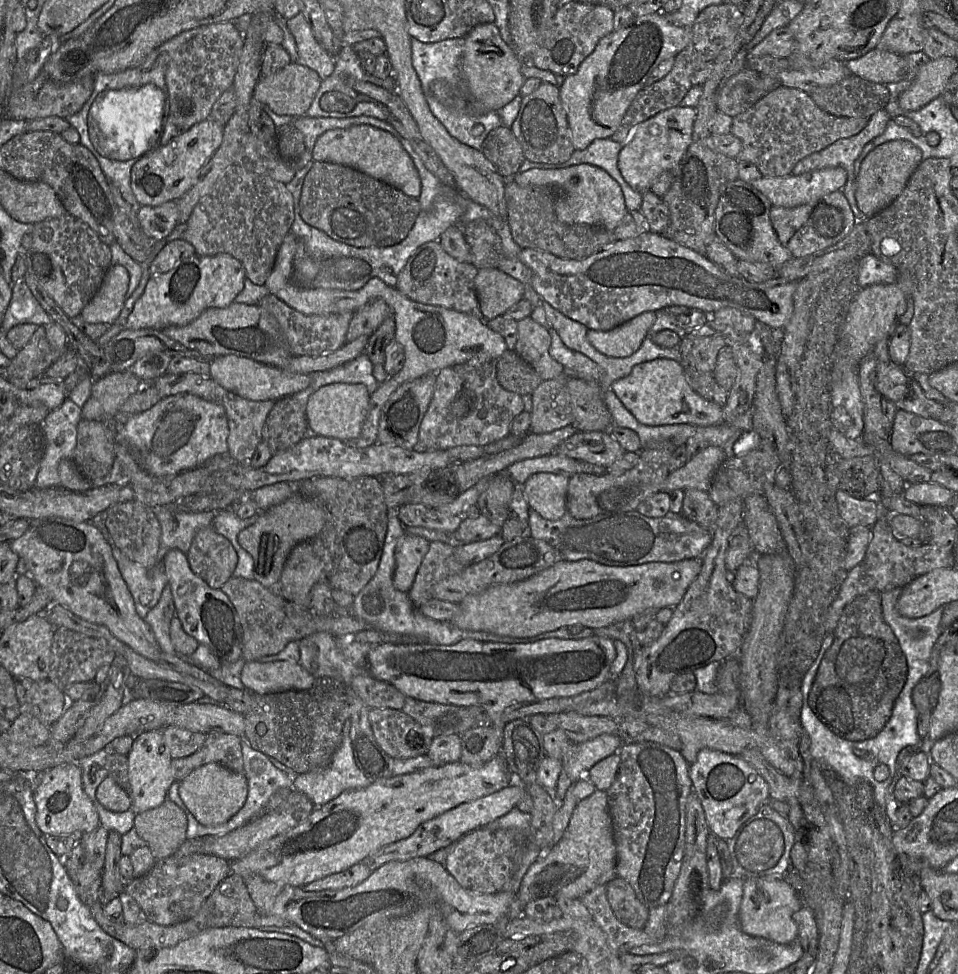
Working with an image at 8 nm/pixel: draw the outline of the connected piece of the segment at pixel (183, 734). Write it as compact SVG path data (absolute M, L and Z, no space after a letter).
M169 726L162 730L164 744L172 759L188 757L194 754L204 743L206 734Z

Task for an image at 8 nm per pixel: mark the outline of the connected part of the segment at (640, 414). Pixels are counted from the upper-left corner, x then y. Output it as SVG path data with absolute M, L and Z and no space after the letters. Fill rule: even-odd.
M660 358L637 364L628 376L614 381L610 389L638 422L647 426L690 424L707 427L723 422L723 406L698 395L686 380L683 364L675 360Z

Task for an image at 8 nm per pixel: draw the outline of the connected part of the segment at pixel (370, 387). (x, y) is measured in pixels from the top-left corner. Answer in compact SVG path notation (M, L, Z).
M362 353L353 360L337 366L331 370L316 371L311 375L310 385L293 395L302 404L307 404L309 397L319 388L332 383L356 384L362 383L372 395L380 383L373 375L373 363L366 353Z

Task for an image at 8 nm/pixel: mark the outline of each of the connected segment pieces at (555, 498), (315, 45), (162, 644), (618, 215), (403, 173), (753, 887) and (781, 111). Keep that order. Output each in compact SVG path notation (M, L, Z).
M536 473L522 484L529 508L542 518L556 521L566 512L569 476L566 474Z
M300 12L295 17L288 19L286 21L286 25L295 39L295 43L299 55L297 62L292 62L292 63L298 63L307 66L308 68L317 72L321 80L325 80L326 78L330 77L334 72L335 57L330 55L317 41L317 39L313 34L310 24L306 20L303 13Z
M167 584L161 594L160 600L148 615L144 618L151 628L157 643L163 653L171 654L185 660L186 662L196 665L189 656L177 653L170 640L170 622L175 616L175 606L170 586Z
M589 164L563 169L530 169L511 178L520 186L553 186L560 192L555 204L557 219L565 224L586 224L603 227L611 232L627 213L618 183L604 170Z
M362 124L325 132L317 140L312 158L317 162L349 166L399 189L410 197L418 199L420 196L421 180L409 154L392 134L371 125Z
M784 877L744 879L739 926L748 935L767 938L779 944L790 944L798 938L798 929L793 915L802 905L803 901L798 892Z
M779 85L732 118L731 134L742 144L735 159L755 165L763 176L787 176L803 158L839 139L858 134L869 118L834 116L820 109L806 92Z

